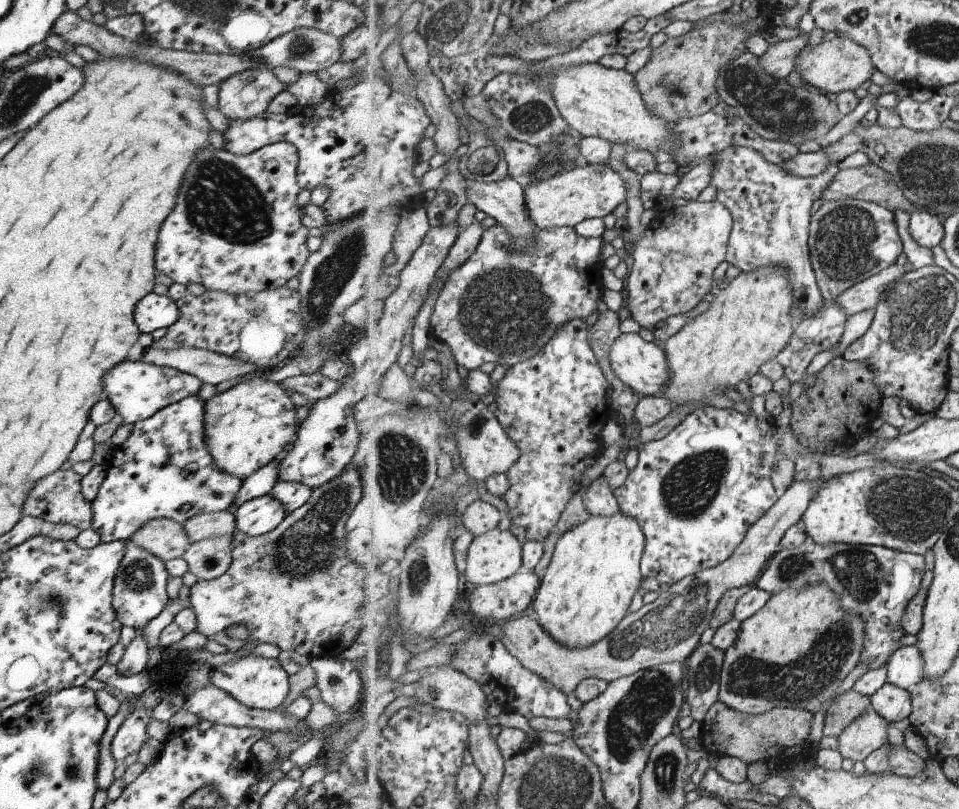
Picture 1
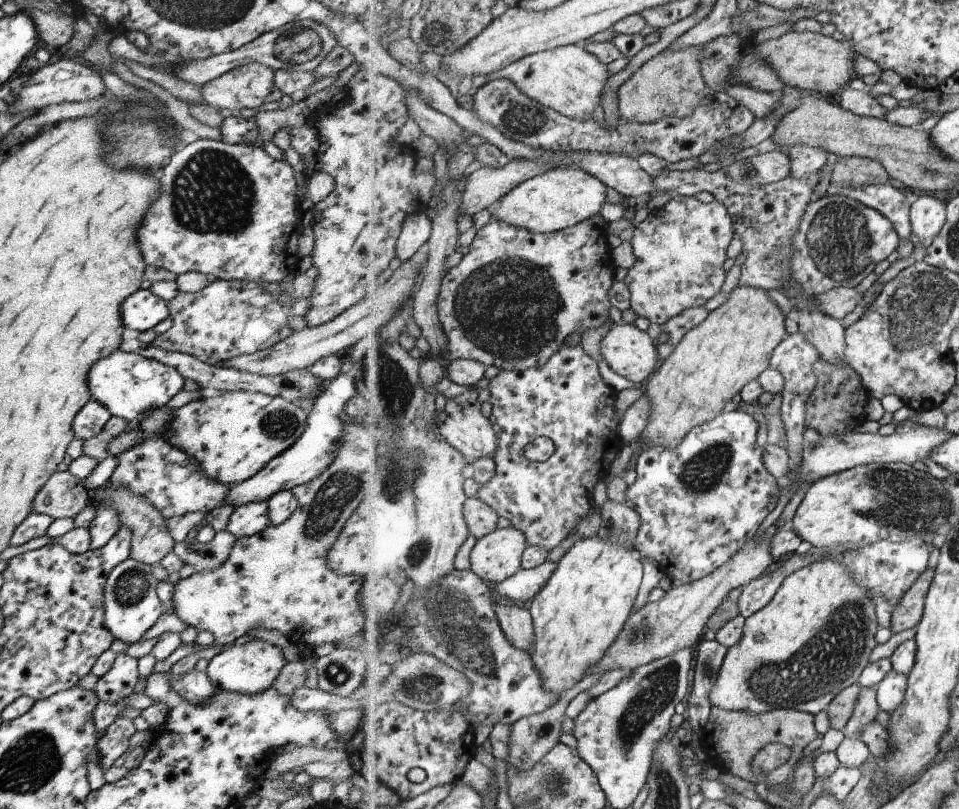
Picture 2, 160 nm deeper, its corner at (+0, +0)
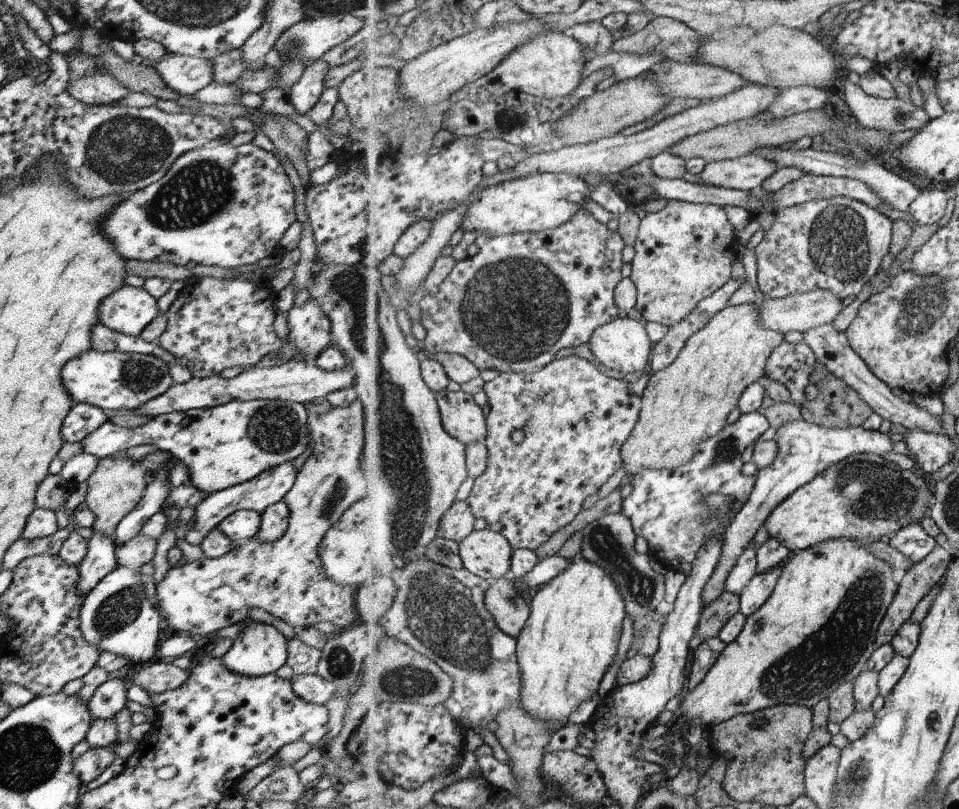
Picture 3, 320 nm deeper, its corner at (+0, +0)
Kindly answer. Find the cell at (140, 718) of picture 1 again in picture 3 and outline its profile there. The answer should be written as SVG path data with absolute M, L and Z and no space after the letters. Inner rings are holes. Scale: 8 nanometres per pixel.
M115 745L101 747L100 749L87 749L83 754L72 760L72 772L77 775L79 782L84 787L87 782L97 778L107 765L115 758Z

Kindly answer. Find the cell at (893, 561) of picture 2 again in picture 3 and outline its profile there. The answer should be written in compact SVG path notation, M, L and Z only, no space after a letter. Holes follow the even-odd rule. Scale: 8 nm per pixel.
M919 522L904 526L896 535L888 539L890 546L911 558L916 564L927 558L932 550L935 550L937 542L931 538Z

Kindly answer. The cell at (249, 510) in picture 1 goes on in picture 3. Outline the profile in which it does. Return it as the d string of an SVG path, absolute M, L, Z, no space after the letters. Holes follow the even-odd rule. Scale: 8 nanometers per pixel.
M241 509L227 515L216 529L229 540L248 540L255 536L261 519L260 514L251 509Z

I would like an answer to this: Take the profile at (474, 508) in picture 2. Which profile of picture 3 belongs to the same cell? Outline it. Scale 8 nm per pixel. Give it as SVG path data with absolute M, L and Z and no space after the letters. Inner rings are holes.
M455 501L441 519L440 536L460 543L475 531L475 518L467 501Z

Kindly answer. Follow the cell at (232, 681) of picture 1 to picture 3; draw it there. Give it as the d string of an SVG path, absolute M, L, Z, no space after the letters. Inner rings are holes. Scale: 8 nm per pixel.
M247 620L239 636L233 640L229 650L220 658L228 671L243 676L258 677L274 673L286 662L287 641L275 627Z

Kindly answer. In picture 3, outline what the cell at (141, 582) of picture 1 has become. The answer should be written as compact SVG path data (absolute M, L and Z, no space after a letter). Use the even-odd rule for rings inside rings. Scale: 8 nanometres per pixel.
M116 566L84 596L78 612L78 627L85 642L96 647L99 654L109 653L127 658L127 664L147 662L156 656L159 642L157 636L161 630L161 616L146 597L138 572L139 570Z

